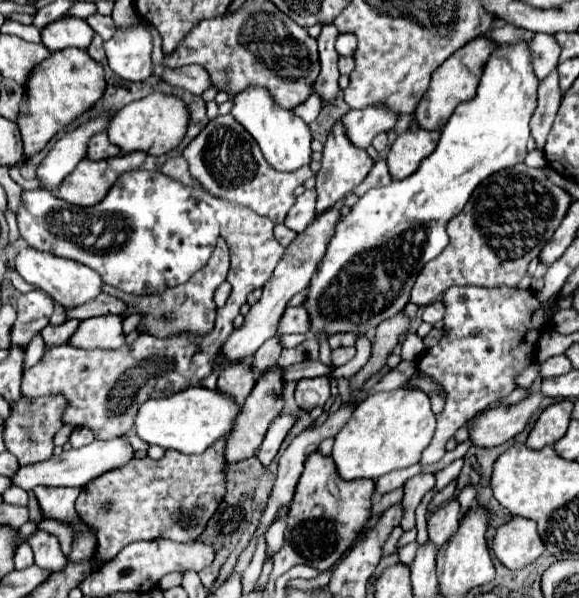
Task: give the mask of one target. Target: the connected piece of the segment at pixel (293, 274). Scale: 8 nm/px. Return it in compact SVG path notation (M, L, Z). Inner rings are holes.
M337 203L333 205L331 209L323 211L303 233L299 233L293 243L285 249L285 255L283 259L279 261L279 265L275 267L271 279L265 283L263 287L263 295L261 299L249 309L249 313L245 315L245 323L235 329L235 333L227 339L227 343L223 345L221 353L225 357L227 363L231 361L239 361L239 359L245 359L249 355L253 355L269 337L273 337L277 333L277 325L279 325L279 319L283 317L283 311L287 309L287 303L289 299L303 291L309 281L311 281L311 275L315 273L315 267L319 265L319 259L323 259L323 251L327 249L327 239L331 239L333 235L333 229L335 229L335 223L339 223L341 219L341 207L343 203Z

